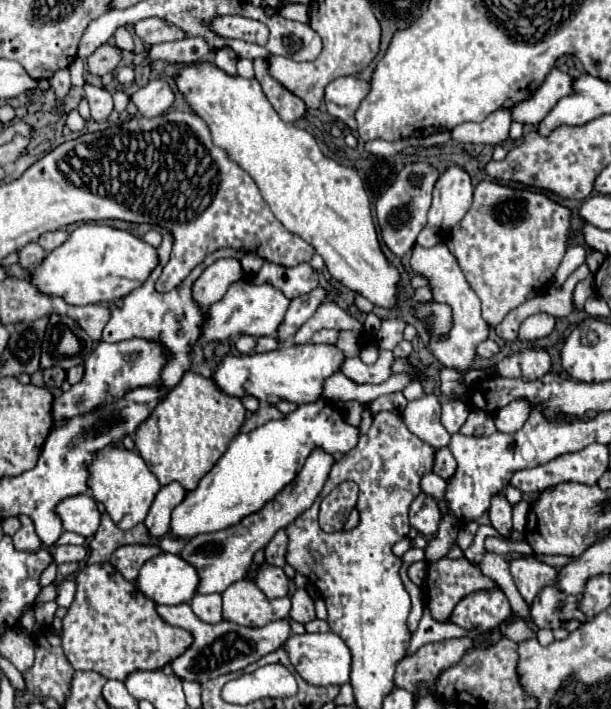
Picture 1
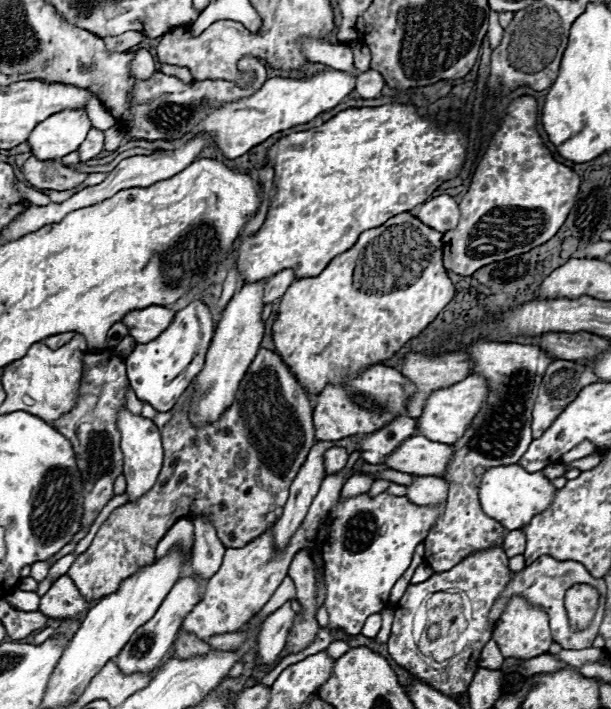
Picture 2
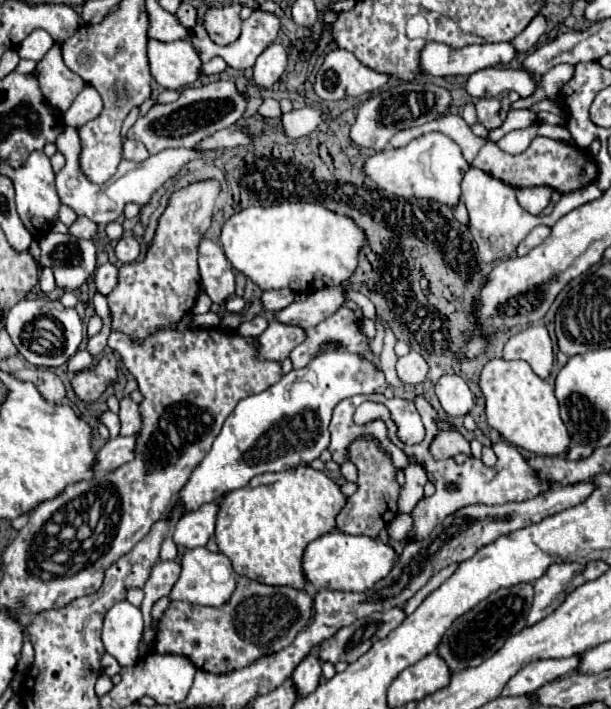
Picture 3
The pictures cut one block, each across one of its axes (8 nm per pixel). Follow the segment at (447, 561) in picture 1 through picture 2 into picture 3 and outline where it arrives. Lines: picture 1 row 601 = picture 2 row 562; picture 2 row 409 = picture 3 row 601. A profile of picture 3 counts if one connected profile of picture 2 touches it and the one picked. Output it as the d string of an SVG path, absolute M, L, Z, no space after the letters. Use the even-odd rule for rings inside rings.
M518 584L518 586L510 586L510 588L500 588L490 596L492 598L482 600L478 606L474 606L472 612L466 612L464 616L460 616L448 628L446 636L438 644L436 654L448 664L450 672L460 672L468 666L474 668L474 666L482 664L492 654L496 654L496 650L500 650L500 646L504 646L504 642L512 634L518 634L526 626L526 618L528 618L532 598L534 598L532 584Z

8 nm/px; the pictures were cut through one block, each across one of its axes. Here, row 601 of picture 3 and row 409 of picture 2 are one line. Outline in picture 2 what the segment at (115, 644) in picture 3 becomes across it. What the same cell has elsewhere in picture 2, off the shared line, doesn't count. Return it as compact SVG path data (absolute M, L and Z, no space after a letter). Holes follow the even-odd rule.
M126 408L120 410L118 416L118 428L122 434L122 452L124 452L124 478L126 478L126 494L128 502L140 500L152 486L156 484L156 478L162 468L162 442L160 432L152 420L146 420L142 416L130 414Z

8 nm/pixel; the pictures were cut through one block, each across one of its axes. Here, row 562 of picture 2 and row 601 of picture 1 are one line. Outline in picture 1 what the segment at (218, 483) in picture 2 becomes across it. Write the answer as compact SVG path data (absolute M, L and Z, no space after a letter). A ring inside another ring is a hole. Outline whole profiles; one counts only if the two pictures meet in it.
M108 562L90 564L76 572L76 598L62 618L62 650L74 670L94 670L112 680L126 680L136 670L158 670L178 658L192 644L192 636L166 624L158 614L152 600L142 596L136 586L122 578L122 574Z

